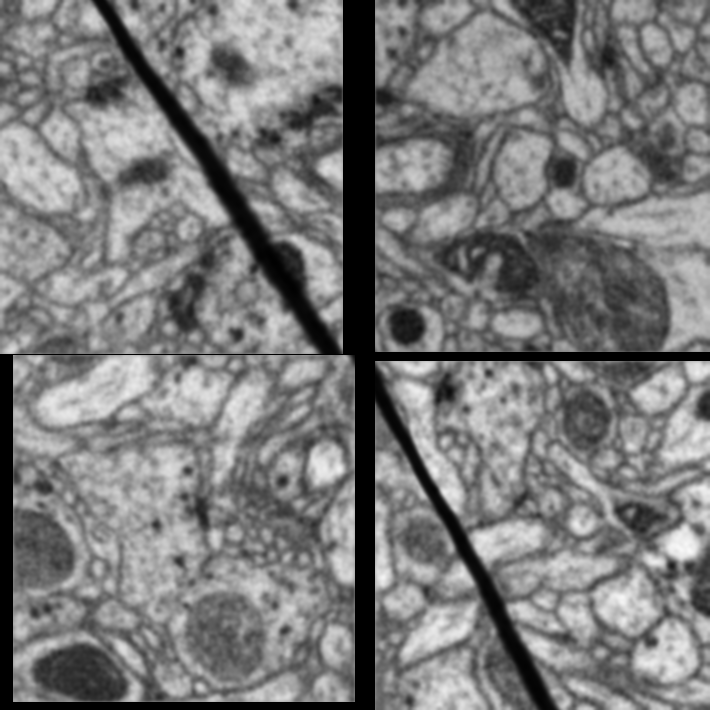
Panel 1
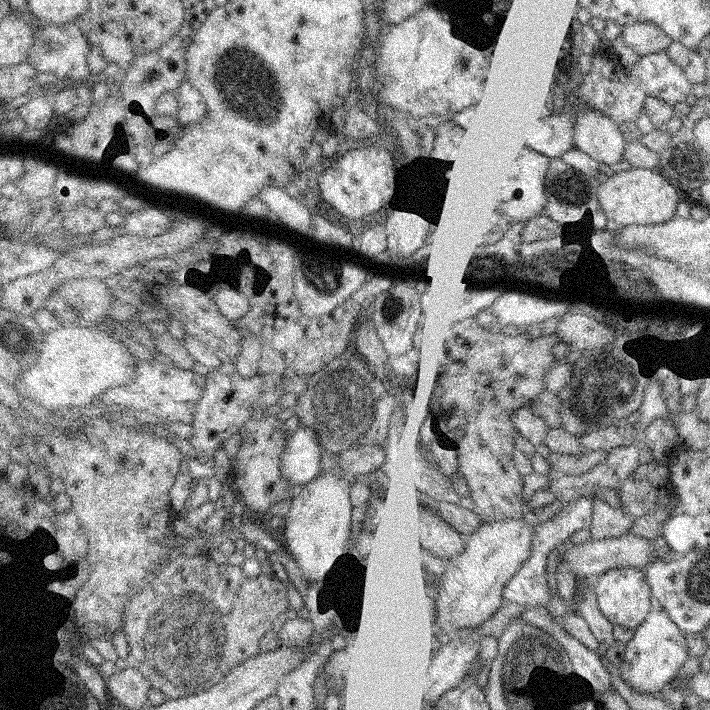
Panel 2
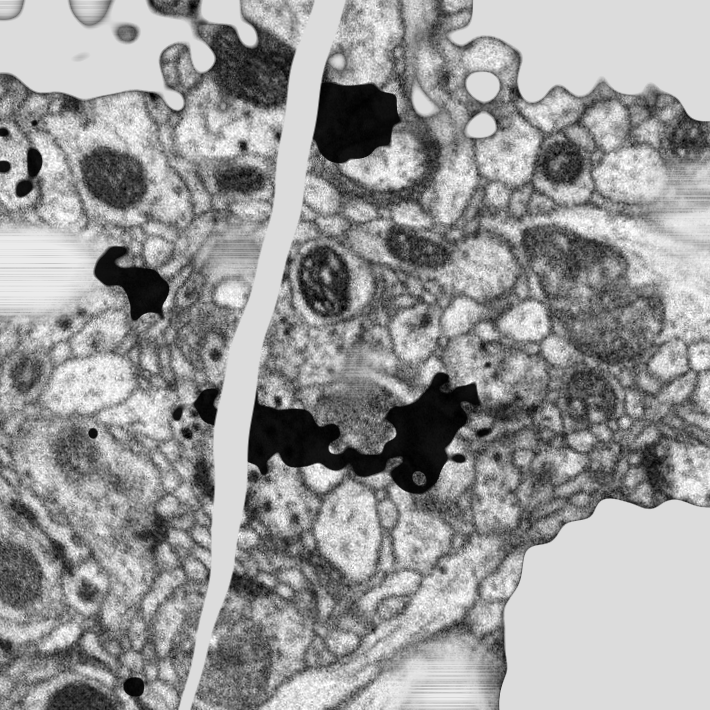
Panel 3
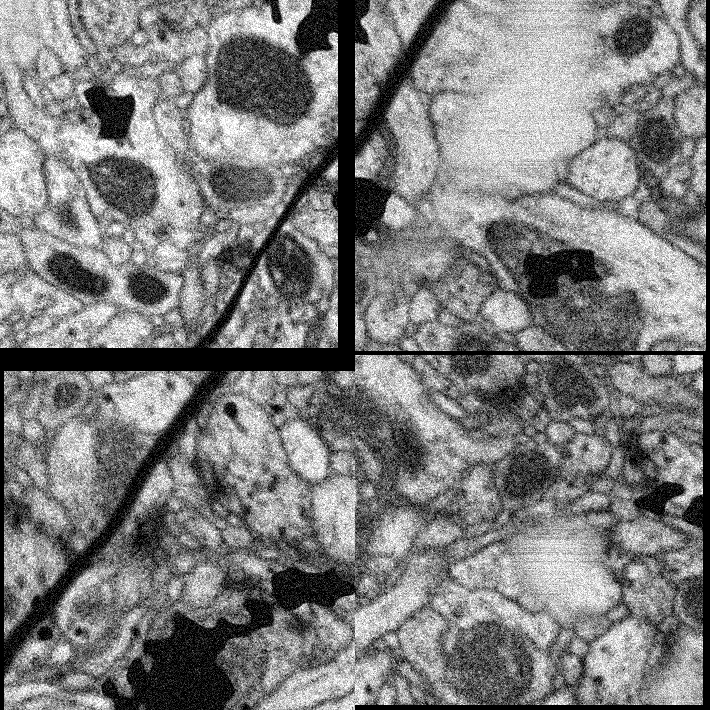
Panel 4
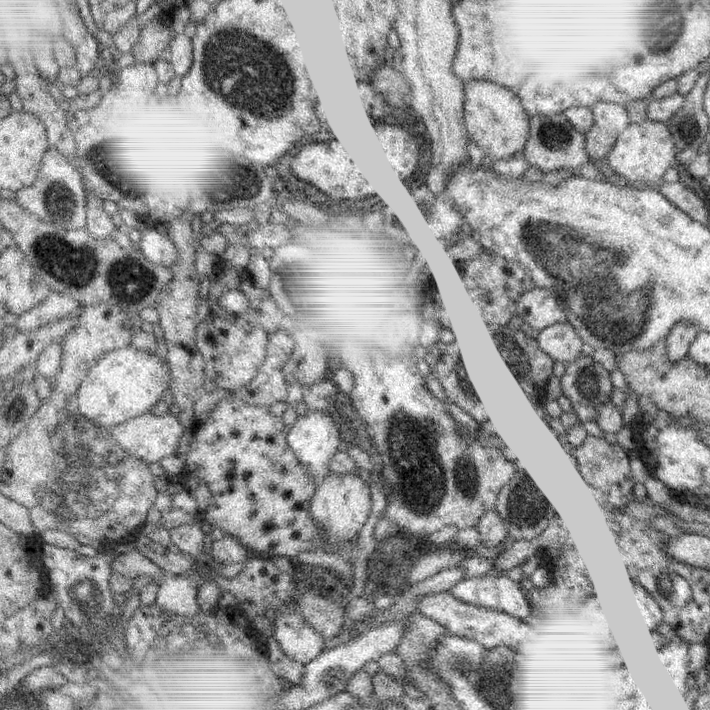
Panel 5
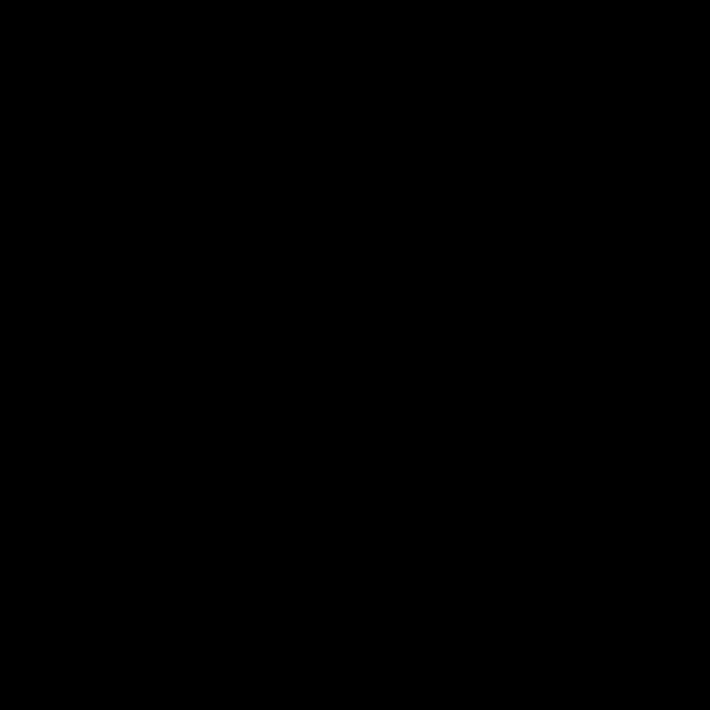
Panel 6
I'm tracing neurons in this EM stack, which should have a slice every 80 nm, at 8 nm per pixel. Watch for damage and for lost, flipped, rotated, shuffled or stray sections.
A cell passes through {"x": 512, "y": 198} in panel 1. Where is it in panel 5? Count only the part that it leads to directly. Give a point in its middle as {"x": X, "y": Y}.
{"x": 496, "y": 119}

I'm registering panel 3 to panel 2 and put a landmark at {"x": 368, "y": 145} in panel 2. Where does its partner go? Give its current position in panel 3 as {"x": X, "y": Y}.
{"x": 404, "y": 128}

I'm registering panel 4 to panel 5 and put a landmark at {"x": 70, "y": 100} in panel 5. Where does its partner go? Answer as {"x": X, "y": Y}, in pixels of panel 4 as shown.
{"x": 67, "y": 114}

